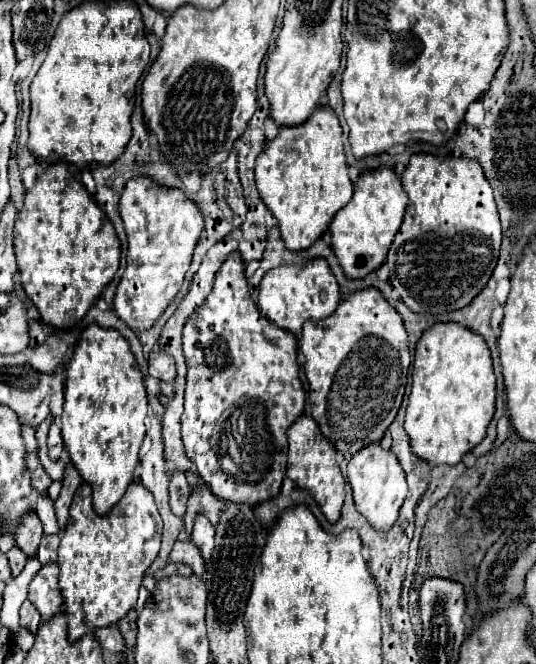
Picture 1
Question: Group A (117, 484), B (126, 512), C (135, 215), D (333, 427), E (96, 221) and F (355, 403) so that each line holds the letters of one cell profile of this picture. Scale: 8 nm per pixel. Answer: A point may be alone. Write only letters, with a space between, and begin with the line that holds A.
A
B
C
D F
E

